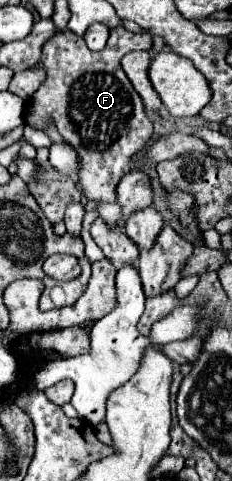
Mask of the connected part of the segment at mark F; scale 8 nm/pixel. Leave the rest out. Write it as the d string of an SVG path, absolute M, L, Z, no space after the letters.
M112 27L110 39L102 51L90 51L86 41L68 29L56 31L42 49L38 65L44 67L48 75L28 101L26 121L36 129L44 129L48 119L56 123L58 133L80 155L80 185L90 201L116 201L116 185L130 169L135 168L132 157L144 149L152 135L152 119L120 67L120 57L128 51L150 51L150 47L150 35Z

